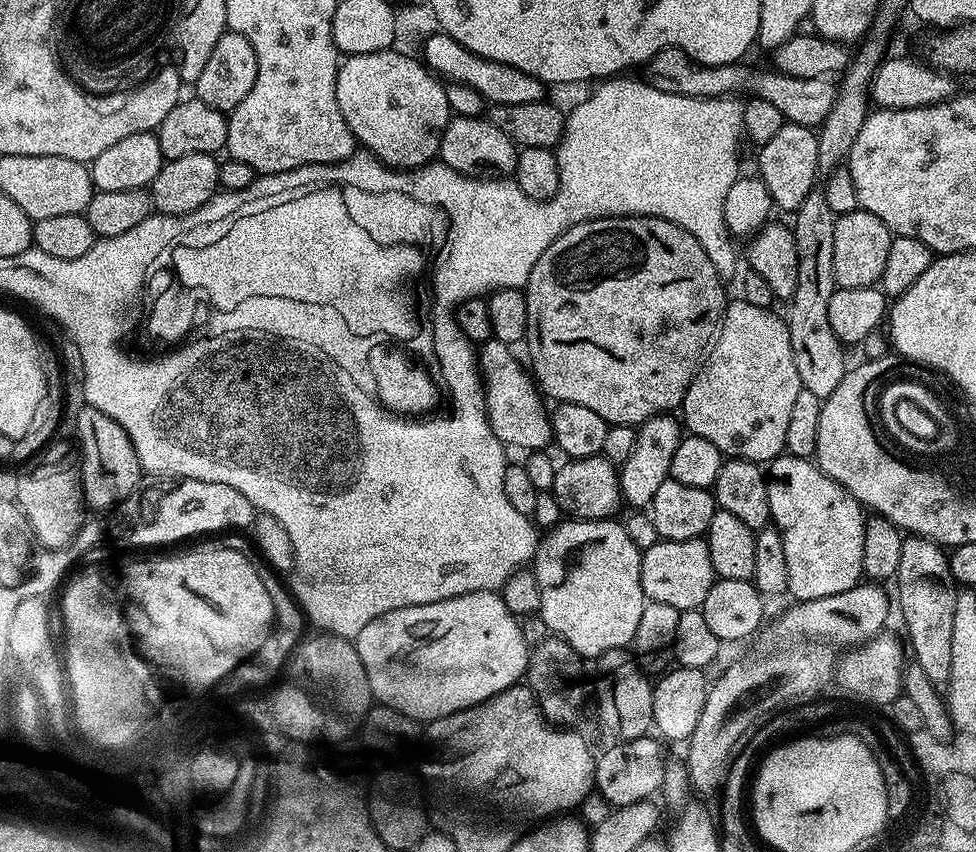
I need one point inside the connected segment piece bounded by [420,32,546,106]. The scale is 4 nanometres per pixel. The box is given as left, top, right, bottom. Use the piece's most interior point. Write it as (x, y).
(499, 84)

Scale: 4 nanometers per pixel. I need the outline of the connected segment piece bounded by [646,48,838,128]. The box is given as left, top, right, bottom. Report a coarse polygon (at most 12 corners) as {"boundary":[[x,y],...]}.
{"boundary":[[678,48],[646,65],[647,83],[690,98],[749,88],[790,124],[819,127],[837,87],[829,79],[706,66]]}

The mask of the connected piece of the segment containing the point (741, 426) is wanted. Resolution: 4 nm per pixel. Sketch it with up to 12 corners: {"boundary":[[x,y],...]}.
{"boundary":[[731,301],[682,424],[725,457],[785,451],[787,323]]}

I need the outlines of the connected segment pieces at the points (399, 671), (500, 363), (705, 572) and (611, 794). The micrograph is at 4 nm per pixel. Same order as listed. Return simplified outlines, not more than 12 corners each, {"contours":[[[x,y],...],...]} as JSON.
{"contours":[[[495,592],[374,618],[354,637],[373,701],[417,722],[525,679]],[[513,345],[478,348],[490,430],[509,449],[553,443],[545,397]],[[707,539],[643,549],[645,601],[703,605],[717,579]],[[652,734],[596,756],[595,791],[613,809],[652,800],[663,746]]]}

